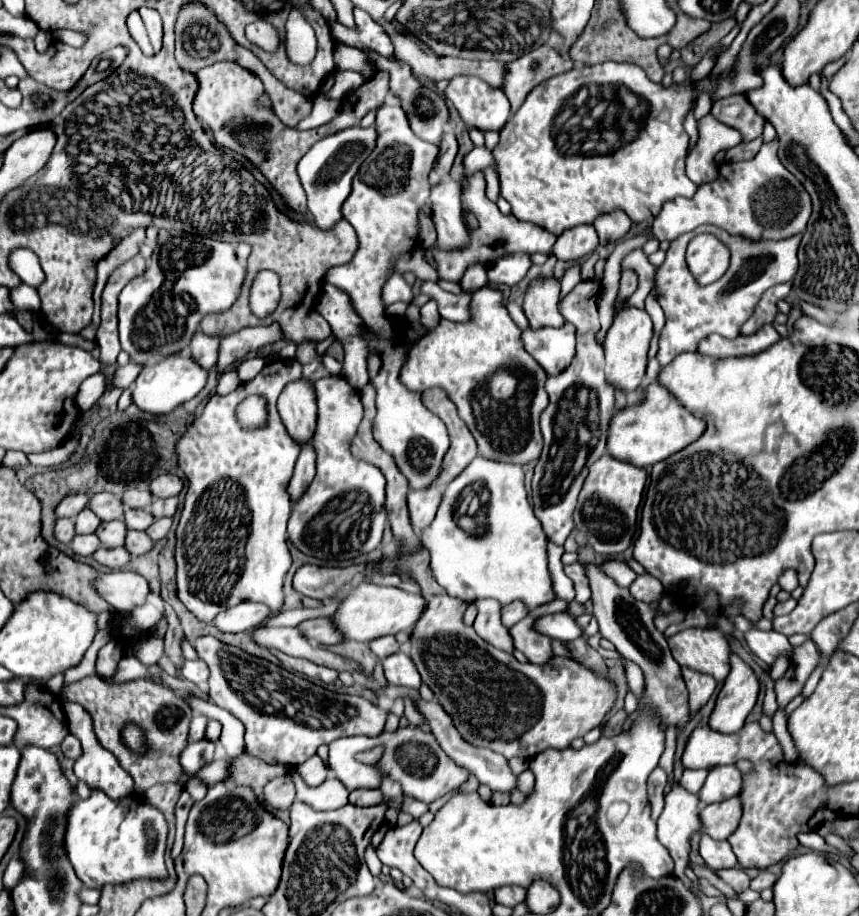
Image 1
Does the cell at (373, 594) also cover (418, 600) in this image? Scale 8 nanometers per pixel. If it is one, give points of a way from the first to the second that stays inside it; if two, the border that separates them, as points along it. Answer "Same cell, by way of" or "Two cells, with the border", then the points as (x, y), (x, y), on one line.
Same cell, by way of (395, 595)

